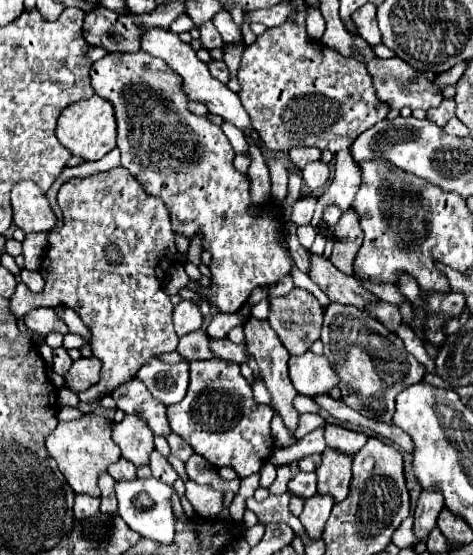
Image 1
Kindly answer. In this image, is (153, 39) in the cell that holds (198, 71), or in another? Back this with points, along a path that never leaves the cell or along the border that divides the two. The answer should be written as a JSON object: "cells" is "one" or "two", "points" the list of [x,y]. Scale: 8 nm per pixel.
{"cells":"one","points":[[175,60]]}

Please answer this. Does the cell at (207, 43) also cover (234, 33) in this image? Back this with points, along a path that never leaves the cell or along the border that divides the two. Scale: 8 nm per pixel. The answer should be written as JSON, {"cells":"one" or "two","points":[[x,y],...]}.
{"cells":"two","points":[[212,20],[214,26],[216,26],[216,30],[220,32],[220,36],[222,36],[222,40],[224,40],[224,45]]}

